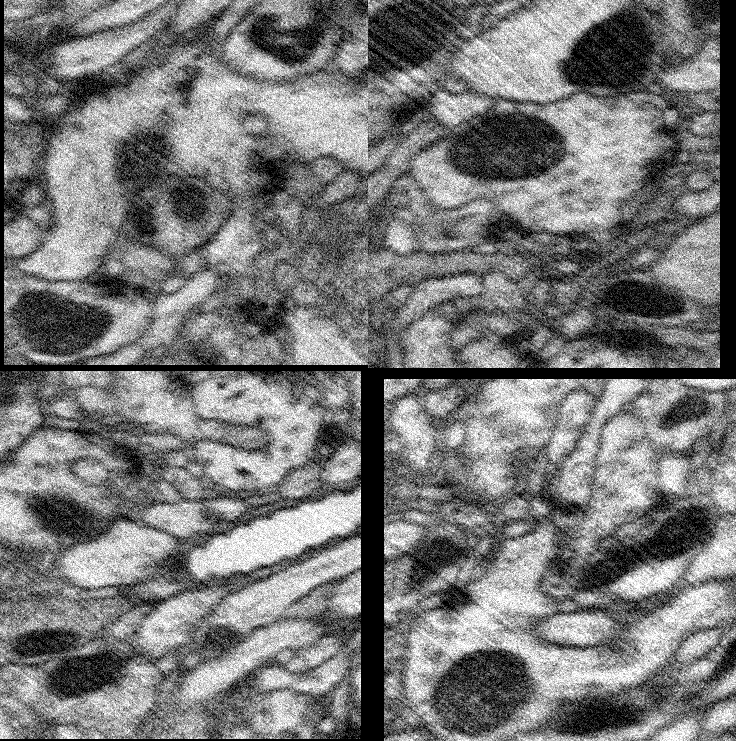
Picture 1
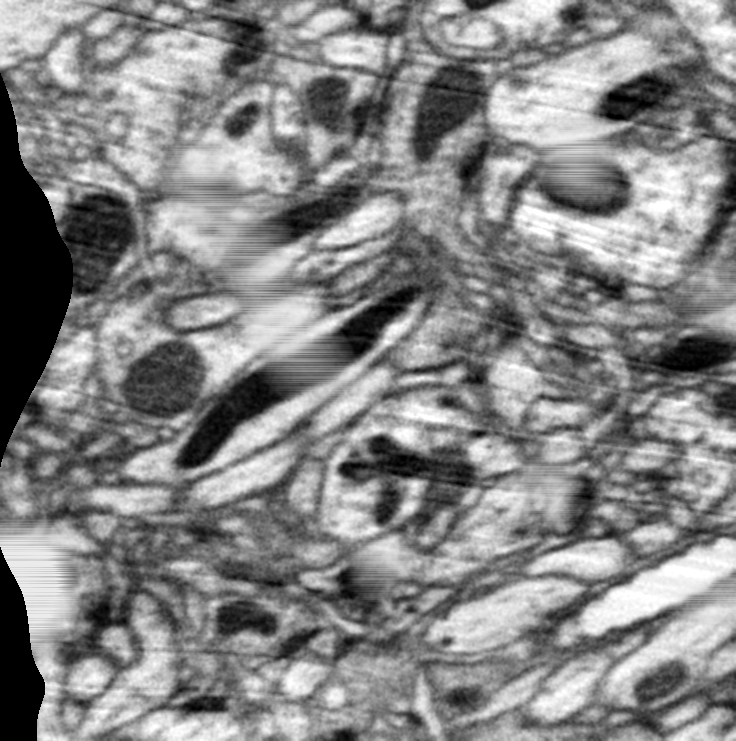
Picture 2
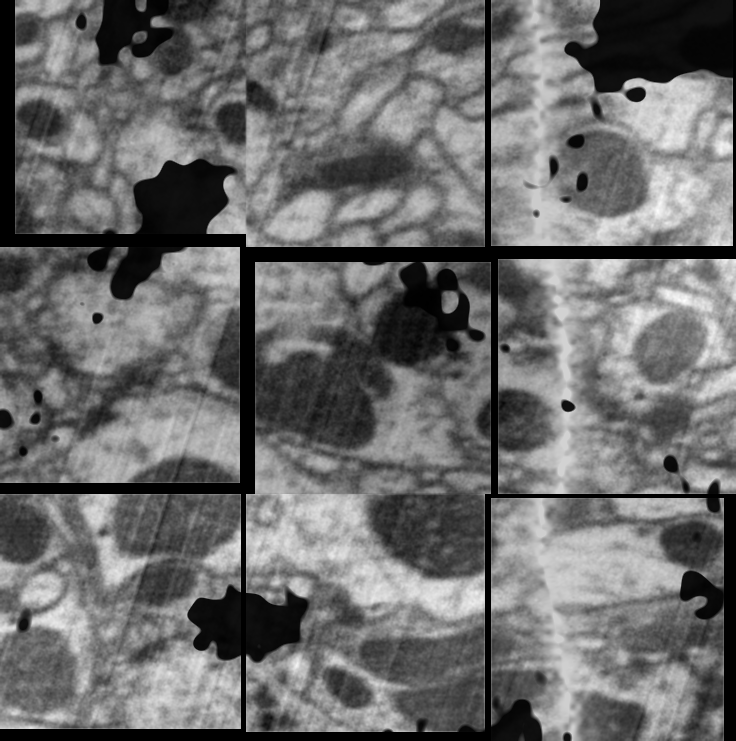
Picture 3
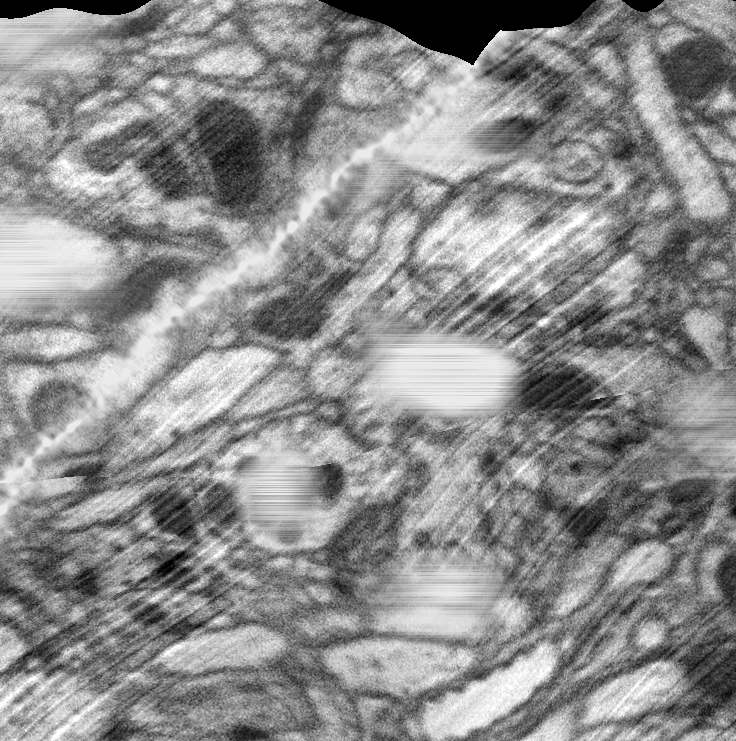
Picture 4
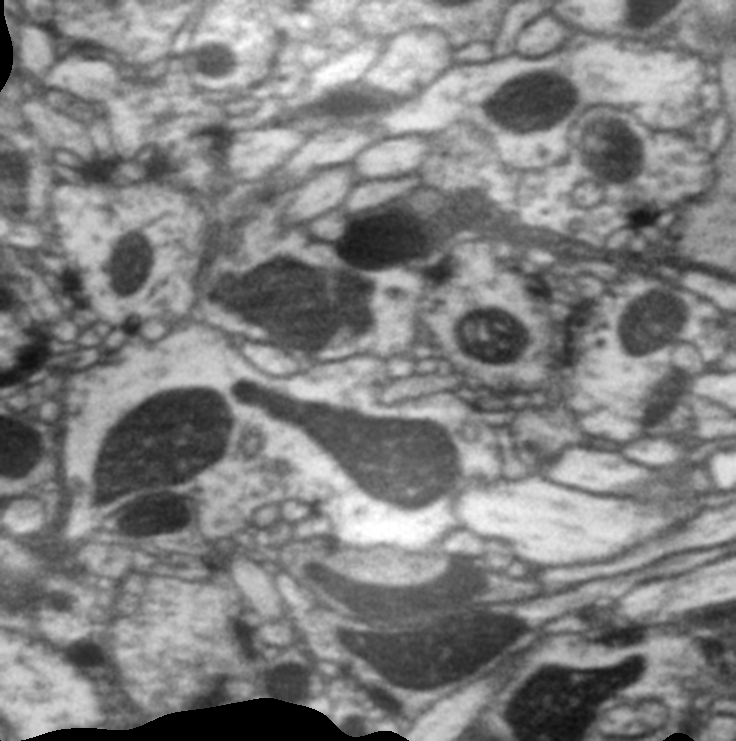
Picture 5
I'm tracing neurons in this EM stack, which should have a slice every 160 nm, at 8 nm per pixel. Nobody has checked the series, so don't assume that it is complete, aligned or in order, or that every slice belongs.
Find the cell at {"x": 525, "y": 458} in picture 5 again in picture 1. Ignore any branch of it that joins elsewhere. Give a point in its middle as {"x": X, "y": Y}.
{"x": 192, "y": 489}

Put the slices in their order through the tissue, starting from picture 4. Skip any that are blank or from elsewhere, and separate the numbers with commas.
4, 2, 1, 5, 3

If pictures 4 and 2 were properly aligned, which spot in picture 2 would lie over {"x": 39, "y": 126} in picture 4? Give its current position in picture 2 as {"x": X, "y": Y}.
{"x": 160, "y": 103}

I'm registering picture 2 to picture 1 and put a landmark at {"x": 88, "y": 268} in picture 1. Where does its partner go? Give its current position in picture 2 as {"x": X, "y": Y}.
{"x": 167, "y": 695}

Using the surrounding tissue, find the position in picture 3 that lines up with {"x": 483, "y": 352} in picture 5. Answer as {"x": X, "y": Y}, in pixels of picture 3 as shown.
{"x": 513, "y": 436}

